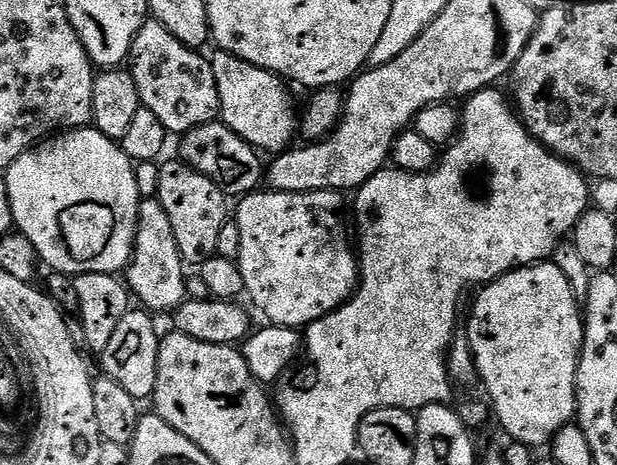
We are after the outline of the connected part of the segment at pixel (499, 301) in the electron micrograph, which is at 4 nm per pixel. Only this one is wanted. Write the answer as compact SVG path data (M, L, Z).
M552 261L535 263L531 267L518 267L508 275L486 284L479 293L471 307L471 320L467 323L465 334L471 342L481 387L483 383L487 390L490 410L507 430L508 440L523 443L532 449L546 448L552 437L577 415L575 382L579 354L583 348L580 300L575 297L565 274Z

